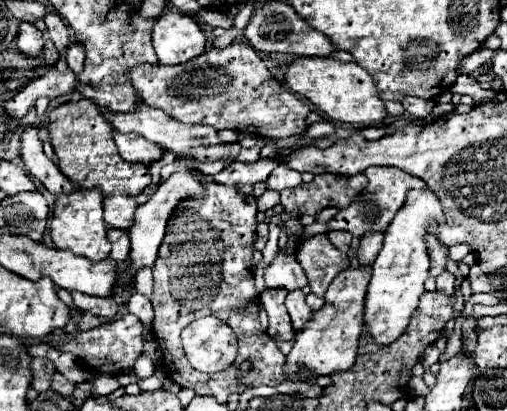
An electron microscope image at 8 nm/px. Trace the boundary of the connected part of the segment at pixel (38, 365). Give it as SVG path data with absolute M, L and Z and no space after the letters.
M33 359L31 369L33 369L33 389L37 389L39 393L47 391L51 385L53 373L57 371L55 363L49 359Z

